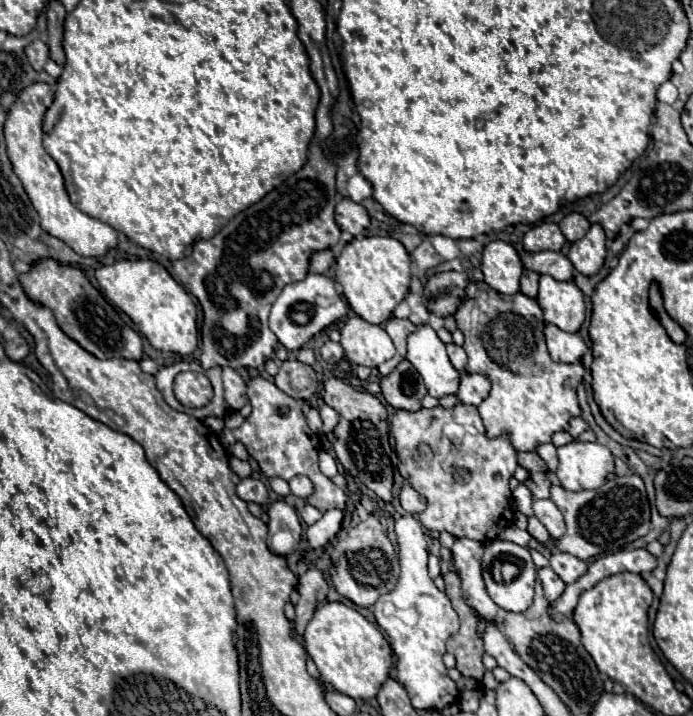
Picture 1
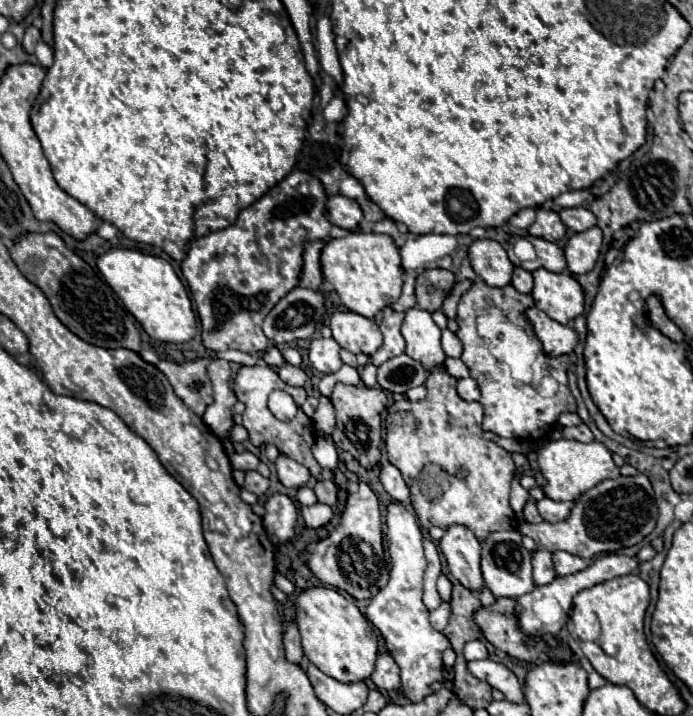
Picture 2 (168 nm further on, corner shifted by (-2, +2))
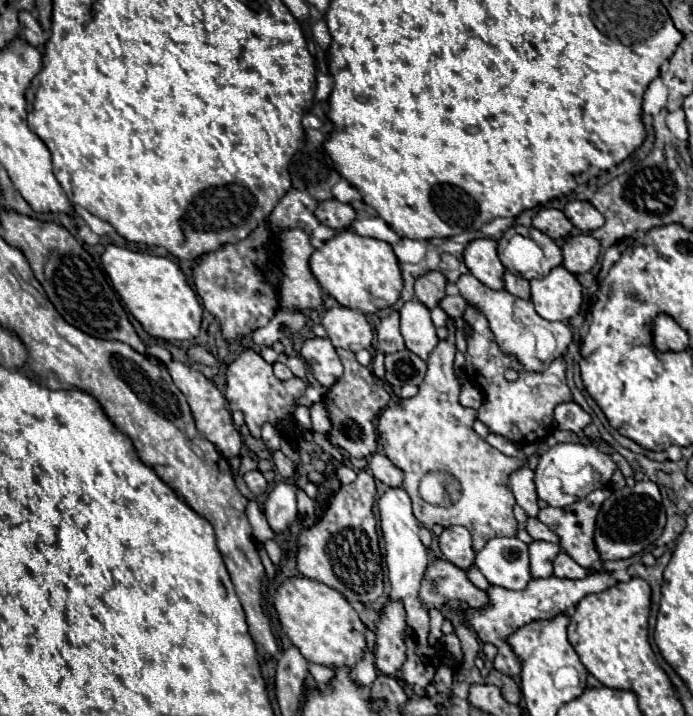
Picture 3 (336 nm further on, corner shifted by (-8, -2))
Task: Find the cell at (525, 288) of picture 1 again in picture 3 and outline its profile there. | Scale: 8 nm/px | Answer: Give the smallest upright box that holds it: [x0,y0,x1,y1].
[505,272,531,300]

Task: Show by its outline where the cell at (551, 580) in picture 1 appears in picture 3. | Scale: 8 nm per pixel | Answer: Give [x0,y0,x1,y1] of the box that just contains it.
[529,542,559,578]

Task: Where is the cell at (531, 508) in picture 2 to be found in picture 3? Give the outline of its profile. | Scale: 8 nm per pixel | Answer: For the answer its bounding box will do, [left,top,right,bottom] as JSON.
[509,466,539,518]

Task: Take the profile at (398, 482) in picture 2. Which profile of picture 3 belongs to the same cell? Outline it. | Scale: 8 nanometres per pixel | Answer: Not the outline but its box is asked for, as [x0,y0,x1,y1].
[371,454,403,488]

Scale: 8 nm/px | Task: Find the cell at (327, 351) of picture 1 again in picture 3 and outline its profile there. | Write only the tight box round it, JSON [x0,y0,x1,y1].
[301,338,343,388]

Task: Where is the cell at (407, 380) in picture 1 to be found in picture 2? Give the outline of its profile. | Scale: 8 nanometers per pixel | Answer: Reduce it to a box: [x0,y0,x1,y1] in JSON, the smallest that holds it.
[377,354,427,394]

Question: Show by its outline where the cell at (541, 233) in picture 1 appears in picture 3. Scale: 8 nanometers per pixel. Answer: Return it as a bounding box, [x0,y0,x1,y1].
[533,208,573,240]

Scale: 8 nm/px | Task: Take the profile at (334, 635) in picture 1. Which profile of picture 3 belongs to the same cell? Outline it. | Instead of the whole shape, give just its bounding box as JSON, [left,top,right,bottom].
[275,576,365,668]

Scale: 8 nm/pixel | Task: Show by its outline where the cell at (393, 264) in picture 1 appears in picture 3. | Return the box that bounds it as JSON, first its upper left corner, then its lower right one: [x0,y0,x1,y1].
[309,230,403,314]

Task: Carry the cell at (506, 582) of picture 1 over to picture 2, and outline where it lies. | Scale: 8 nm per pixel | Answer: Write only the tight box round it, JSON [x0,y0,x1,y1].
[481,530,535,598]

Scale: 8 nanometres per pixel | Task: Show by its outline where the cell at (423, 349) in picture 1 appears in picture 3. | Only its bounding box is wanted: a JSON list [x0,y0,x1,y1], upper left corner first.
[399,300,439,360]

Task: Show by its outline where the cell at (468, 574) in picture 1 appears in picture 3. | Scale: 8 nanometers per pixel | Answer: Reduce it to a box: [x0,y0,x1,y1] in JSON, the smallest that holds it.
[439,526,475,570]

